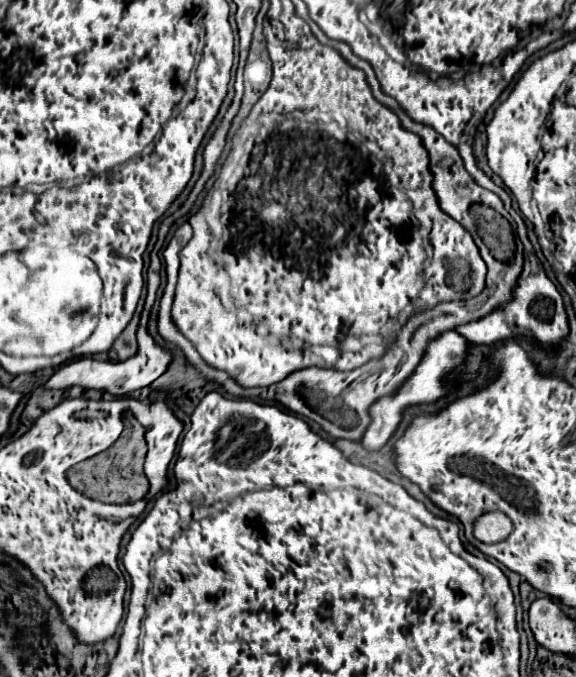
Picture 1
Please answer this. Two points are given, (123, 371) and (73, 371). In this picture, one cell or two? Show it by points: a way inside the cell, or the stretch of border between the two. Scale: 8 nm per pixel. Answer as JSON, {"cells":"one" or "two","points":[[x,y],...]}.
{"cells":"one","points":[[97,375]]}

